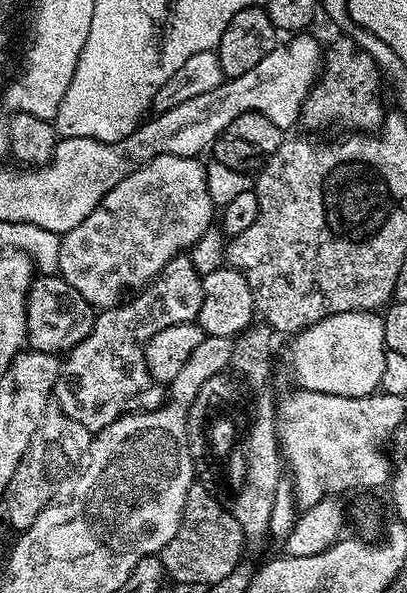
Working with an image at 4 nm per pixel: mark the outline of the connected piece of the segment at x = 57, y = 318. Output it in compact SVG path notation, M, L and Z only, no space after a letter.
M34 277L25 309L25 336L28 349L56 355L68 352L89 335L94 317L94 307L90 306L87 300L83 300L83 296L79 296L79 292L75 292L75 288L71 288L71 284L67 284L64 278Z

